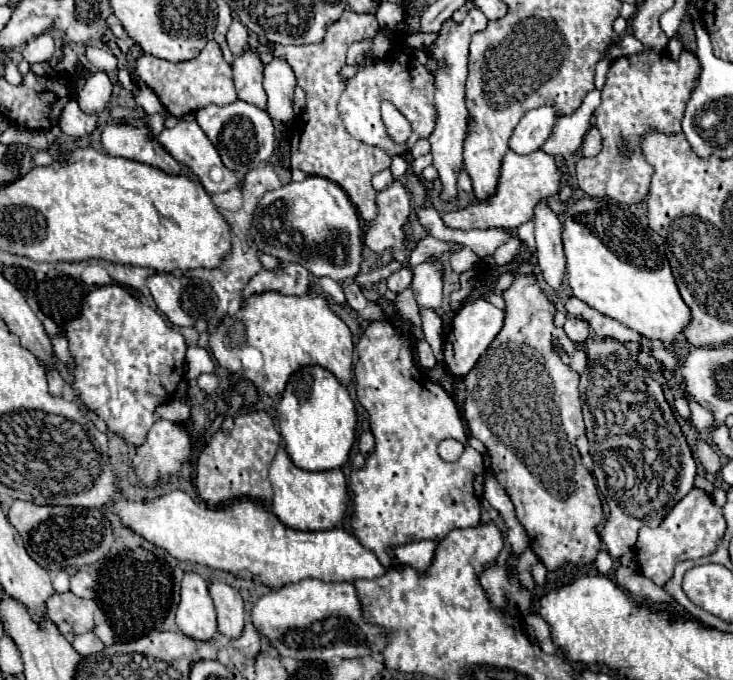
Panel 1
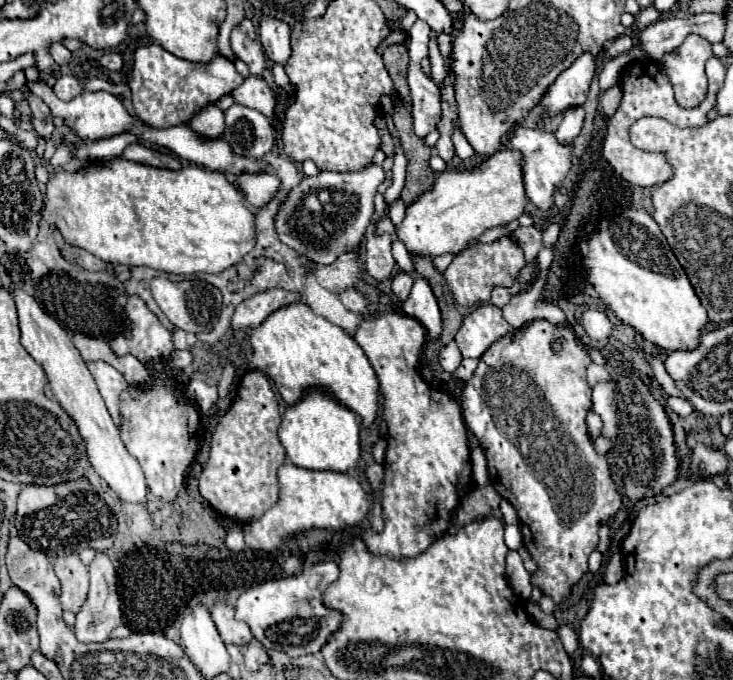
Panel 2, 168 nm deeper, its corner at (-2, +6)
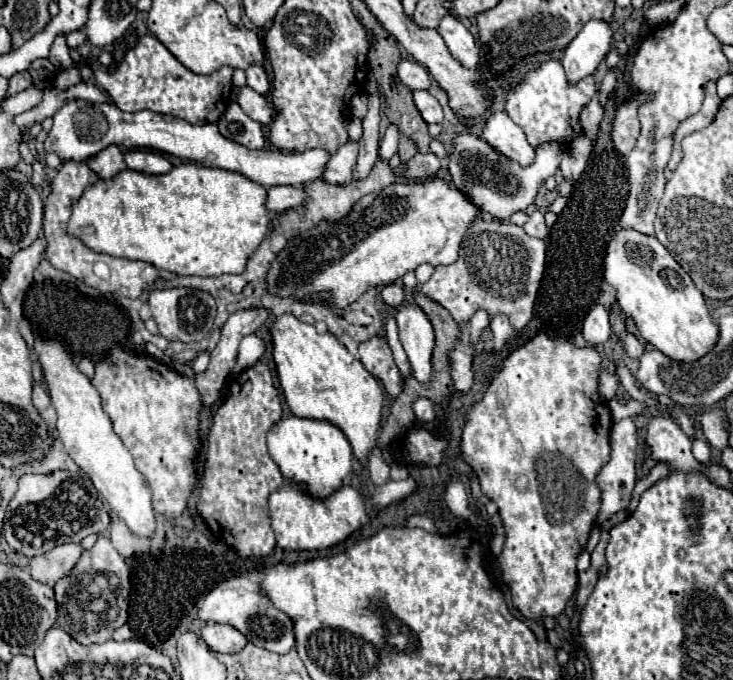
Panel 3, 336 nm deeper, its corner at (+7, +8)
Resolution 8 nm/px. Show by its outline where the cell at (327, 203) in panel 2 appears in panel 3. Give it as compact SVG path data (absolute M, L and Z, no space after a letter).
M367 92L367 100L369 100L369 108L363 118L363 136L359 140L359 160L353 172L355 178L365 178L369 174L379 152L379 122L381 122L379 94Z

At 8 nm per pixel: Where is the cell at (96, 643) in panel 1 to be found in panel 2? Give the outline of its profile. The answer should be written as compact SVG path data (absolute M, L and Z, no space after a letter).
M98 554L88 566L88 574L90 574L90 592L86 606L76 614L74 634L80 642L106 642L110 638L110 632L122 622L120 598L116 590L116 570L106 554Z

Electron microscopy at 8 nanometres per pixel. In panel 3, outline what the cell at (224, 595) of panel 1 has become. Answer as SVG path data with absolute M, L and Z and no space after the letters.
M213 622L203 626L201 638L213 652L225 652L225 654L235 654L243 650L247 644L247 638L233 626L223 626L223 624L213 624Z

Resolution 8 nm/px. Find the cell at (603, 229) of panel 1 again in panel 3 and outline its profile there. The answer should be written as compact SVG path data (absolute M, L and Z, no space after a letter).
M617 230L605 258L605 280L617 292L617 306L631 316L639 334L677 362L695 362L717 344L717 324L707 310L701 290L655 236Z

